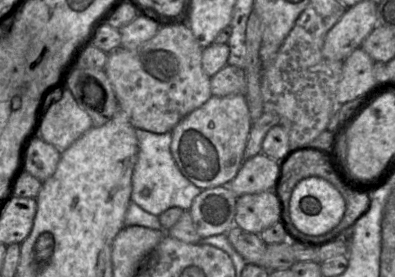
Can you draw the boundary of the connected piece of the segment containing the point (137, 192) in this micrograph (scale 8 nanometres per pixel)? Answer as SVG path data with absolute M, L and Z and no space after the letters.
M143 129L135 130L139 150L132 175L131 201L156 216L171 207L189 211L202 189L187 179L177 166L171 153L172 132L158 134Z

